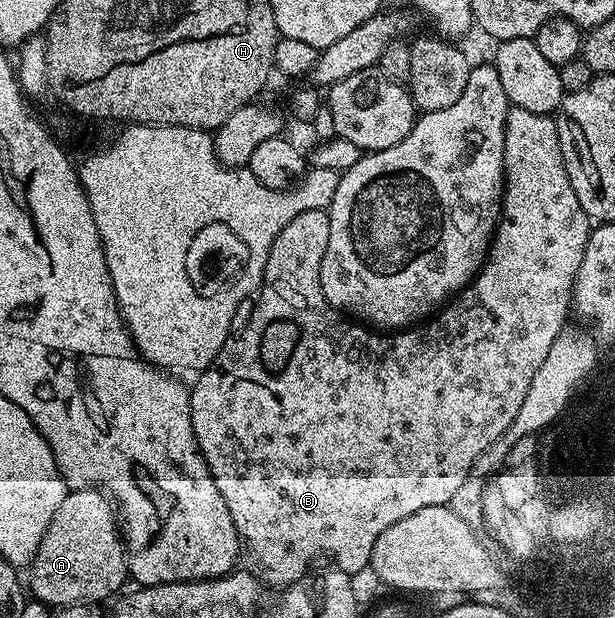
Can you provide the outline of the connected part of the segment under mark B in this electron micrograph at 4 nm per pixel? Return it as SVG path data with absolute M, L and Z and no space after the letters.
M515 106L510 109L505 125L503 217L498 221L493 240L489 244L485 265L481 267L477 277L440 313L430 317L422 325L426 325L422 330L405 328L382 336L376 329L350 320L325 299L319 280L323 252L327 252L327 236L331 236L329 215L325 210L299 212L299 216L295 216L295 220L291 220L291 224L287 224L287 228L283 228L279 236L275 236L271 252L267 256L265 276L252 303L253 311L250 312L245 327L241 331L238 329L223 344L210 366L196 375L194 382L197 383L189 390L191 424L197 446L205 457L210 476L215 480L215 488L219 488L227 504L240 541L244 545L246 542L250 552L269 569L265 574L266 579L264 578L266 583L274 582L280 588L285 588L302 581L310 573L309 565L320 554L349 554L350 567L353 570L370 565L373 545L383 531L423 508L444 506L451 502L455 492L474 473L473 465L480 460L481 453L484 455L497 438L508 432L527 397L532 377L539 371L539 366L546 359L555 338L566 328L565 317L570 317L571 314L575 276L579 272L579 264L583 264L583 252L587 248L590 229L591 219L579 204L579 196L575 196L575 188L571 188L571 180L567 176L556 117L527 112L527 108Z

